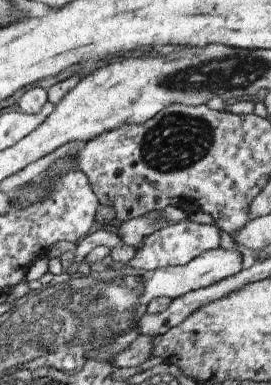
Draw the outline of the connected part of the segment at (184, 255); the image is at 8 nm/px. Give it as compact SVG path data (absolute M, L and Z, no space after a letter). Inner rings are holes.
M185 218L173 226L162 228L145 237L143 244L137 248L138 251L129 261L129 266L143 271L156 271L165 267L187 264L200 254L219 247L220 232L221 230L215 224L199 224Z

